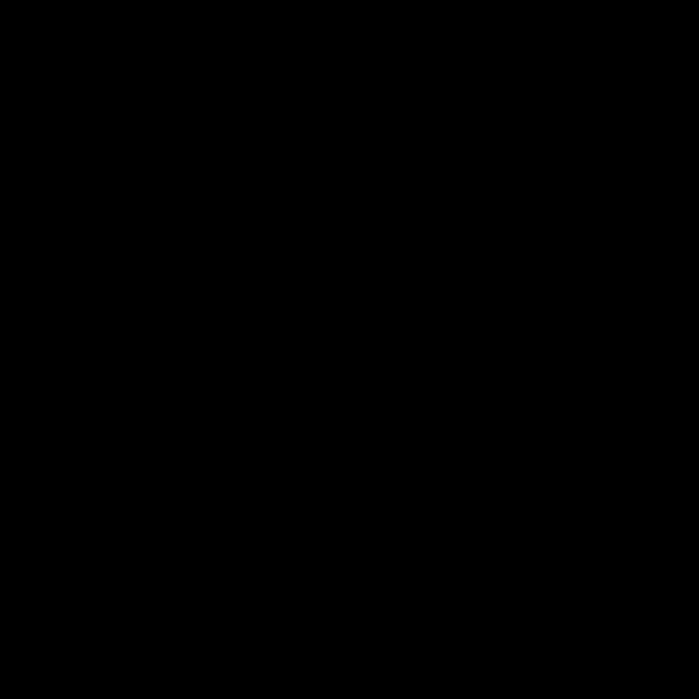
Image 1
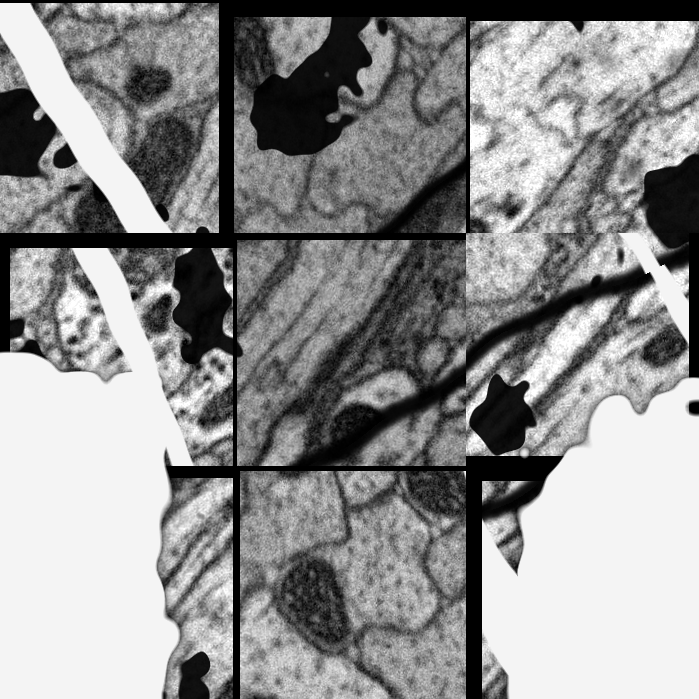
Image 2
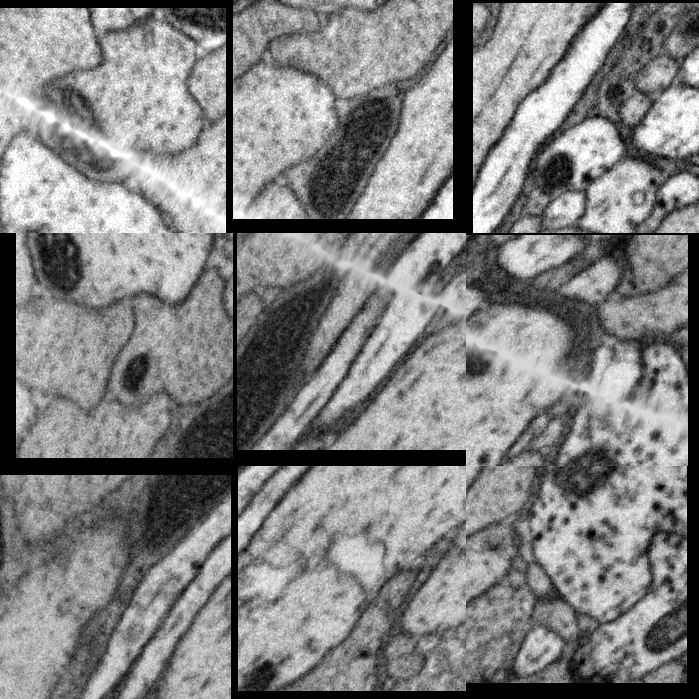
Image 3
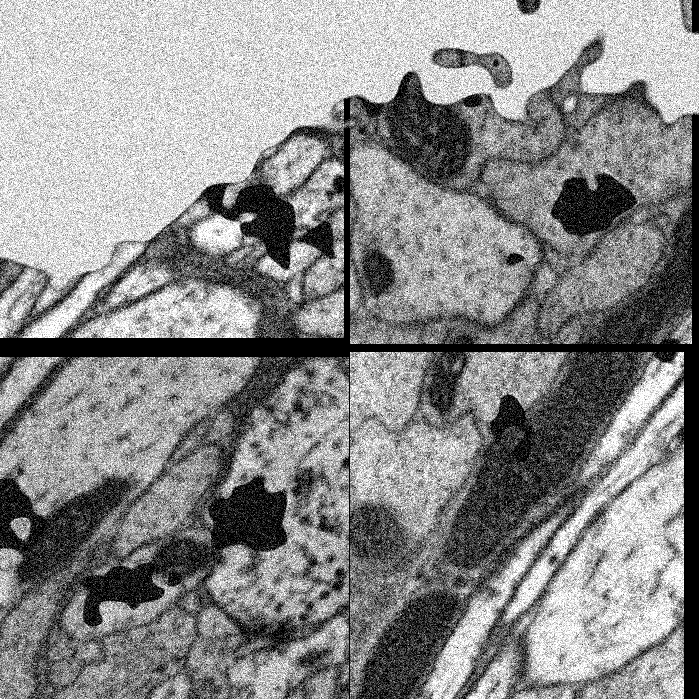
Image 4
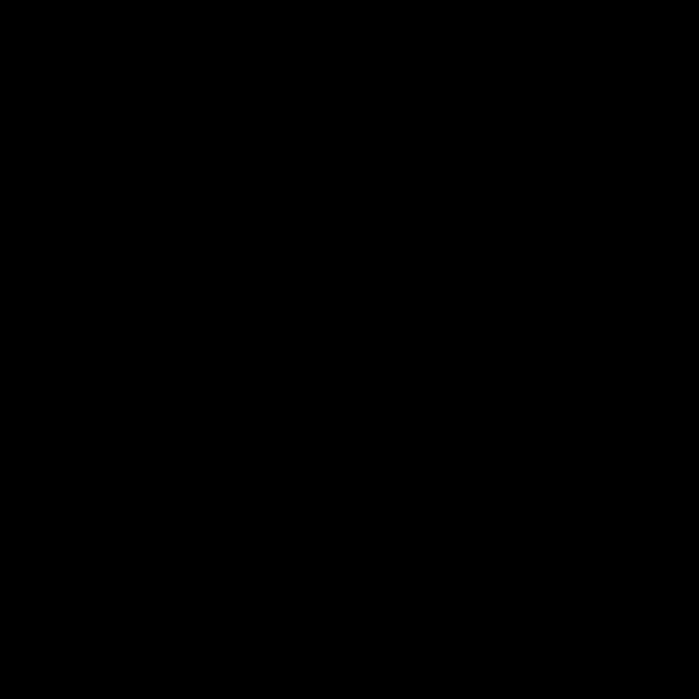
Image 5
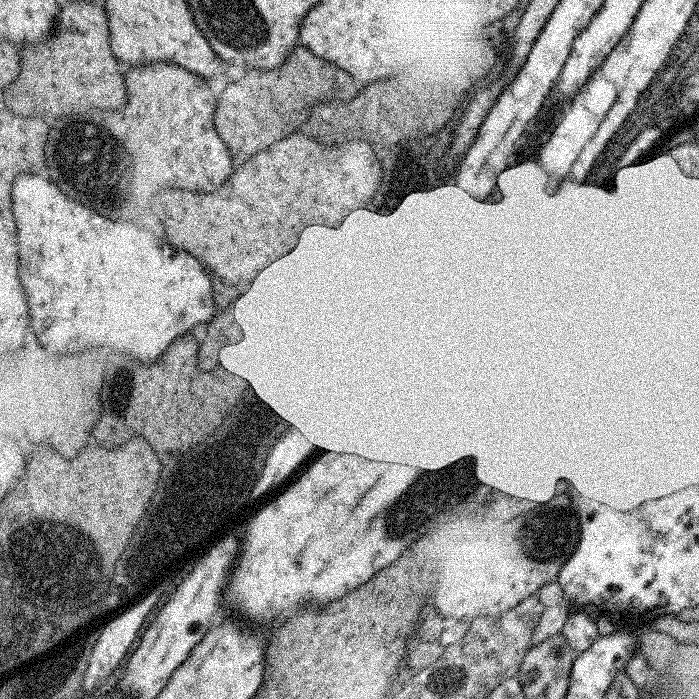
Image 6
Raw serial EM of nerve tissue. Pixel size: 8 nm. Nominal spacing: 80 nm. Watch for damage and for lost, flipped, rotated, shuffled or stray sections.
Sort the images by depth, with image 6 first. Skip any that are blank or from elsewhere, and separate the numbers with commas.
6, 4, 3, 2

